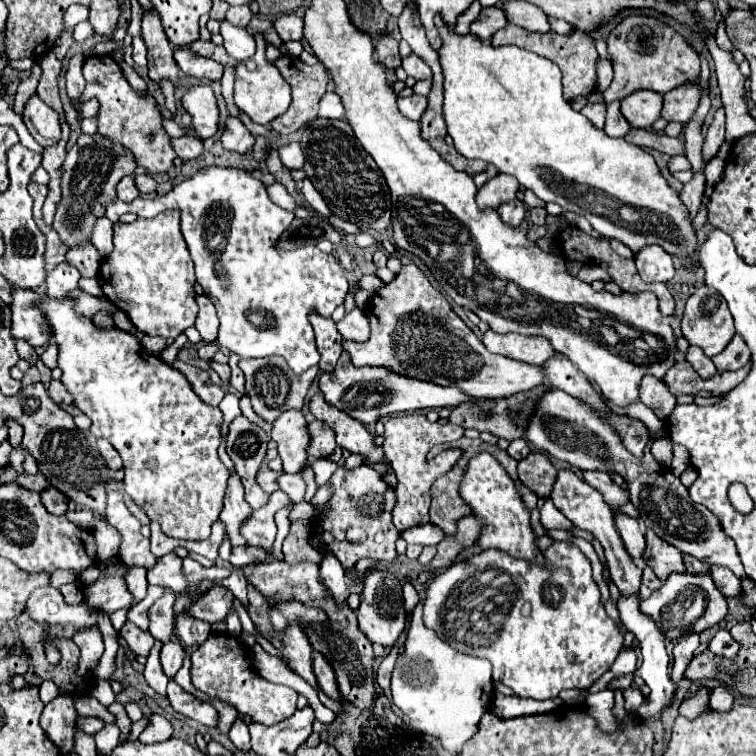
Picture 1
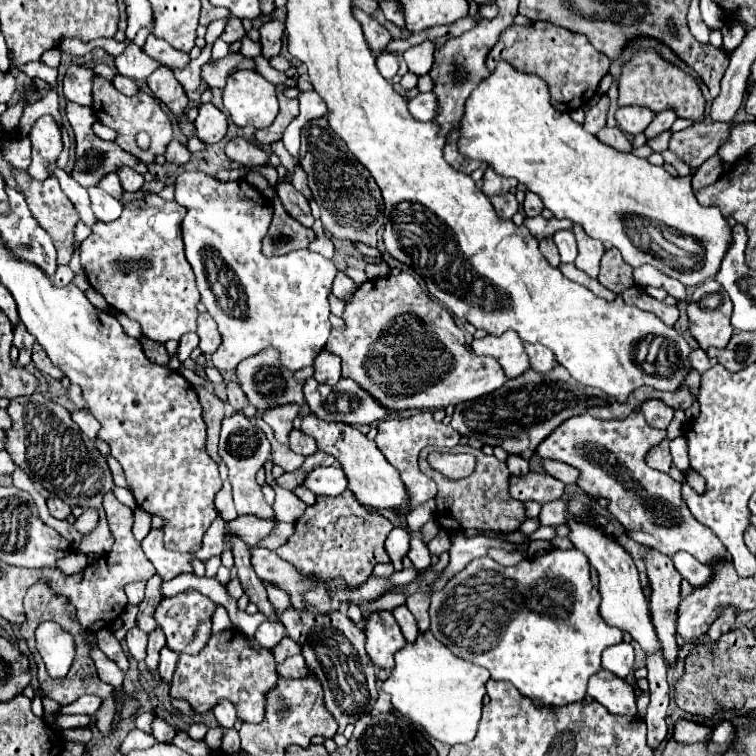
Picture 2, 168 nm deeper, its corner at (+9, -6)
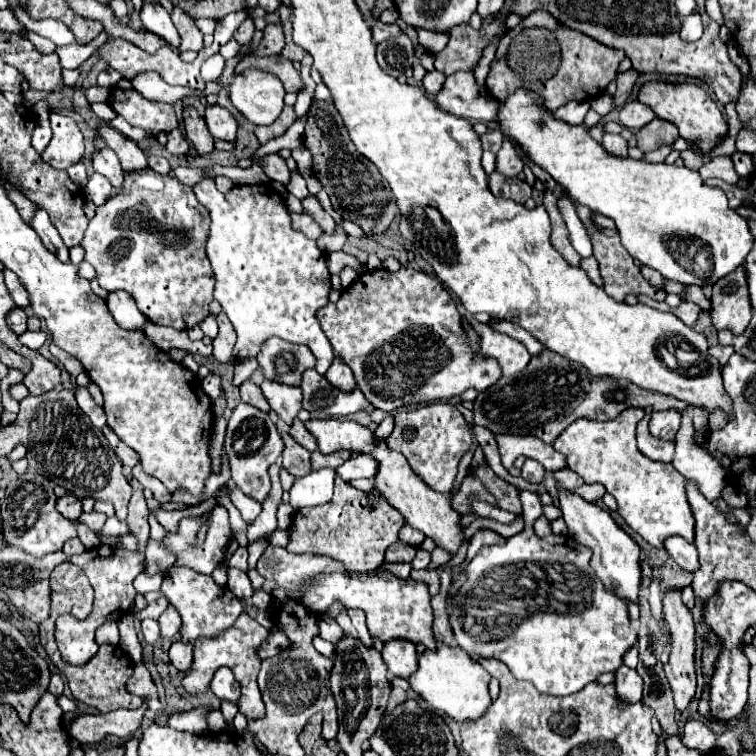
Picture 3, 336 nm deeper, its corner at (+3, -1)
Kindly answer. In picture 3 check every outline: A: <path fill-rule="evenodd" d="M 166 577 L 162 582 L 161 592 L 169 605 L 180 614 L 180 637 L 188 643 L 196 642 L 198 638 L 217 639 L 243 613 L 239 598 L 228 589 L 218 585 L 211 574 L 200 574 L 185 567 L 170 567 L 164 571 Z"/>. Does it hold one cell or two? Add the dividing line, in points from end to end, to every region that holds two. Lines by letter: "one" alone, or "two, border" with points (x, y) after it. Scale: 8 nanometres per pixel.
A: one

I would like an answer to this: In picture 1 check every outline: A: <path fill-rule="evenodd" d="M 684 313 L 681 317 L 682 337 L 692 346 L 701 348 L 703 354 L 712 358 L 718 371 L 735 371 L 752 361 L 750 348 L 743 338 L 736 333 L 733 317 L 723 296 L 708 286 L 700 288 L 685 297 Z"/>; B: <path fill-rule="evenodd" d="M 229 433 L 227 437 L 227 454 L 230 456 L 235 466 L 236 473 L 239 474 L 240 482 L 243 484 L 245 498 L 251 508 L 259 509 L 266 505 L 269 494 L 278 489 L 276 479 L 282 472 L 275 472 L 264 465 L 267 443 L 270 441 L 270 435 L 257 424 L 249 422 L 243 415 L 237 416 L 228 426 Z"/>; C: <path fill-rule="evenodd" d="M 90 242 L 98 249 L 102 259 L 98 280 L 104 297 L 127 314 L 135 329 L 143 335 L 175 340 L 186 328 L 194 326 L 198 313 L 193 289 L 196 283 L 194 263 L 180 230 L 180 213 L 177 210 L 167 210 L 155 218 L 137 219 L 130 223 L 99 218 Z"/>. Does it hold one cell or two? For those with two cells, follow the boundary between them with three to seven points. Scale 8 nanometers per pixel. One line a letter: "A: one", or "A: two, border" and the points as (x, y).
A: two, border (735, 332), (724, 348), (712, 359)
B: two, border (262, 463), (255, 475), (255, 481), (268, 494)
C: two, border (114, 221), (111, 239), (113, 245), (111, 250), (102, 259)

